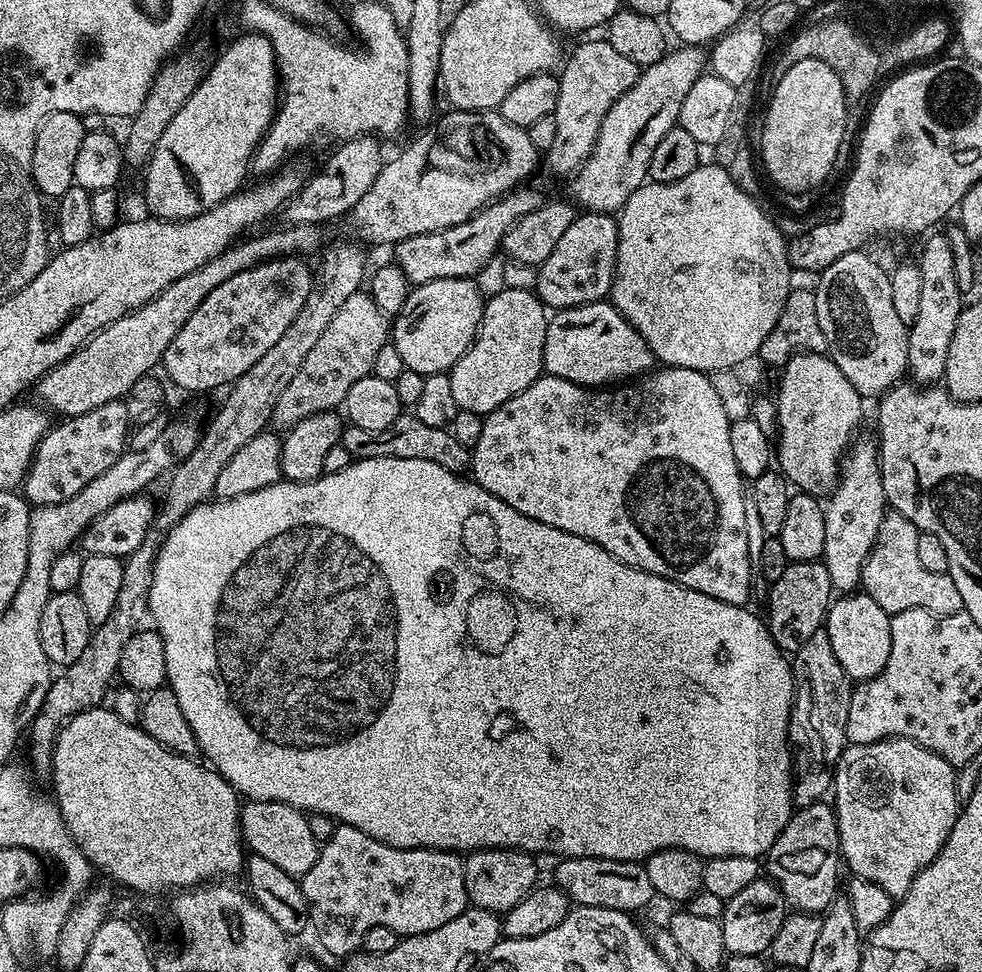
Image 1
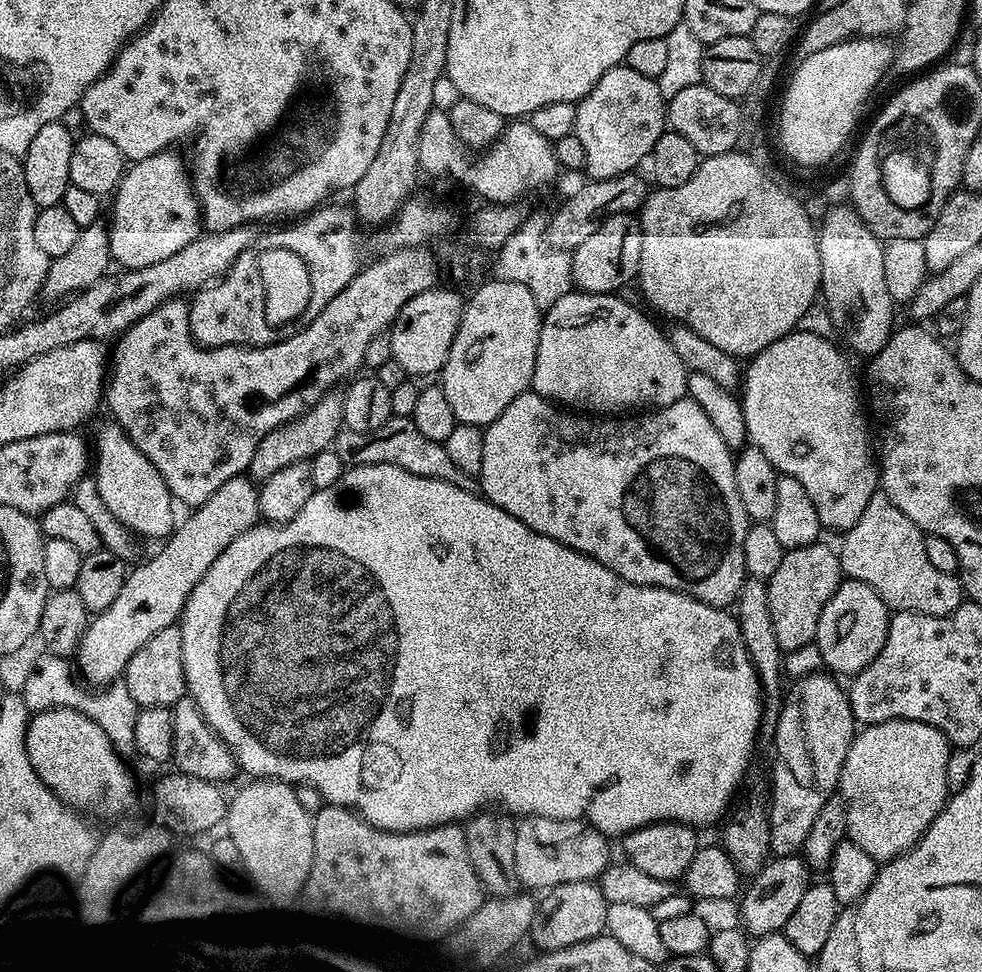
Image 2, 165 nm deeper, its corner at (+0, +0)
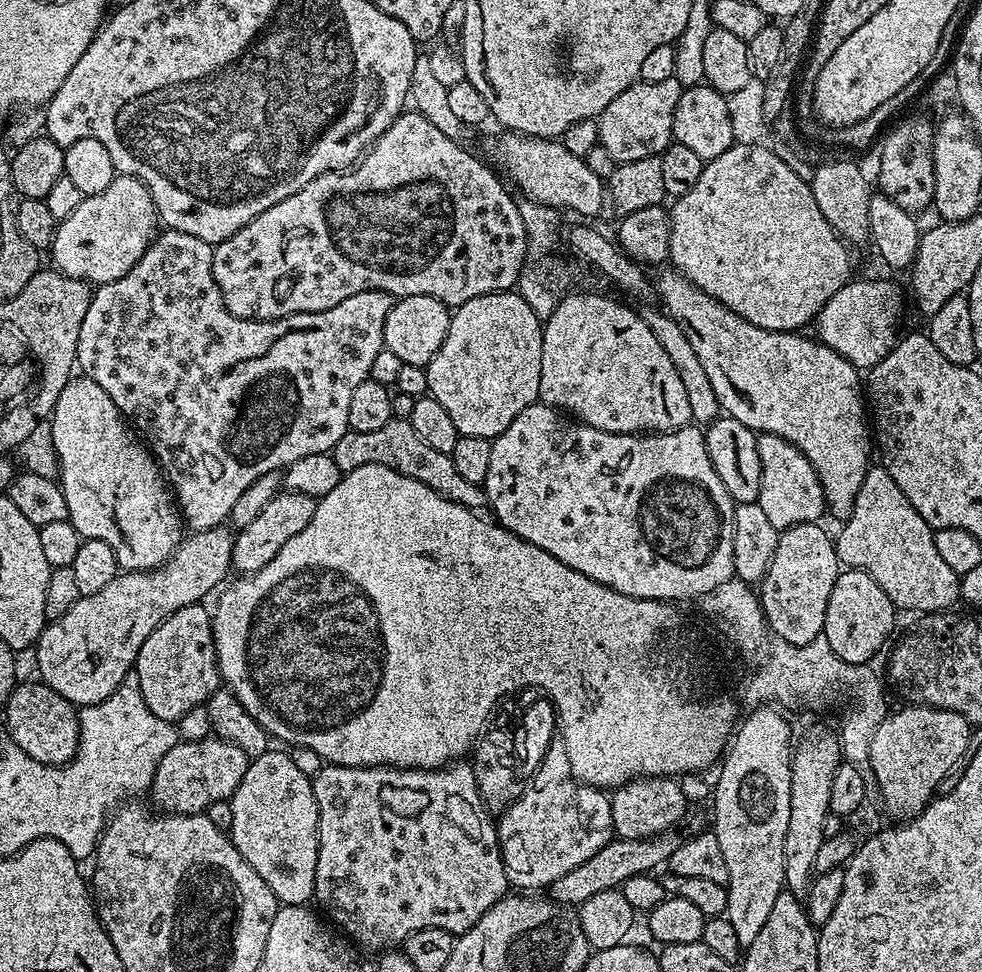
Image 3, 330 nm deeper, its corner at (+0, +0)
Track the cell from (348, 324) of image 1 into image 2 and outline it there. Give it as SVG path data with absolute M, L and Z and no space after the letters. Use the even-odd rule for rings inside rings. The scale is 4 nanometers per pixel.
M333 390L327 392L310 410L306 410L296 420L286 422L258 444L258 450L250 462L247 473L256 481L263 482L270 478L270 474L278 474L278 470L293 464L298 460L311 461L313 456L331 449L334 438L344 427L344 394L343 391Z

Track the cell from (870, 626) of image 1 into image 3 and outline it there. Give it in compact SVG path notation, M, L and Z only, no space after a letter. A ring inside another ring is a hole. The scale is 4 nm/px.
M855 570L841 571L830 602L826 606L826 622L823 634L830 642L831 649L843 662L867 664L875 661L876 651L888 640L888 635L896 628L898 610L886 598L886 590L870 578L870 574Z

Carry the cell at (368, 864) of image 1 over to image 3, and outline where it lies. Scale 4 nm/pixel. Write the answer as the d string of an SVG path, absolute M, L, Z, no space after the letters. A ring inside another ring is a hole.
M453 762L442 768L389 768L387 766L359 768L358 766L324 764L323 768L312 776L312 789L314 790L314 802L318 802L320 811L318 818L320 841L318 842L314 900L315 903L318 902L324 907L323 915L349 941L355 942L361 949L388 950L393 946L403 945L404 939L410 934L414 934L414 930L437 928L453 934L465 932L476 925L478 918L482 918L482 914L486 914L490 910L490 906L503 900L509 891L508 875L500 853L498 828L478 794L478 786L474 782L471 763Z

